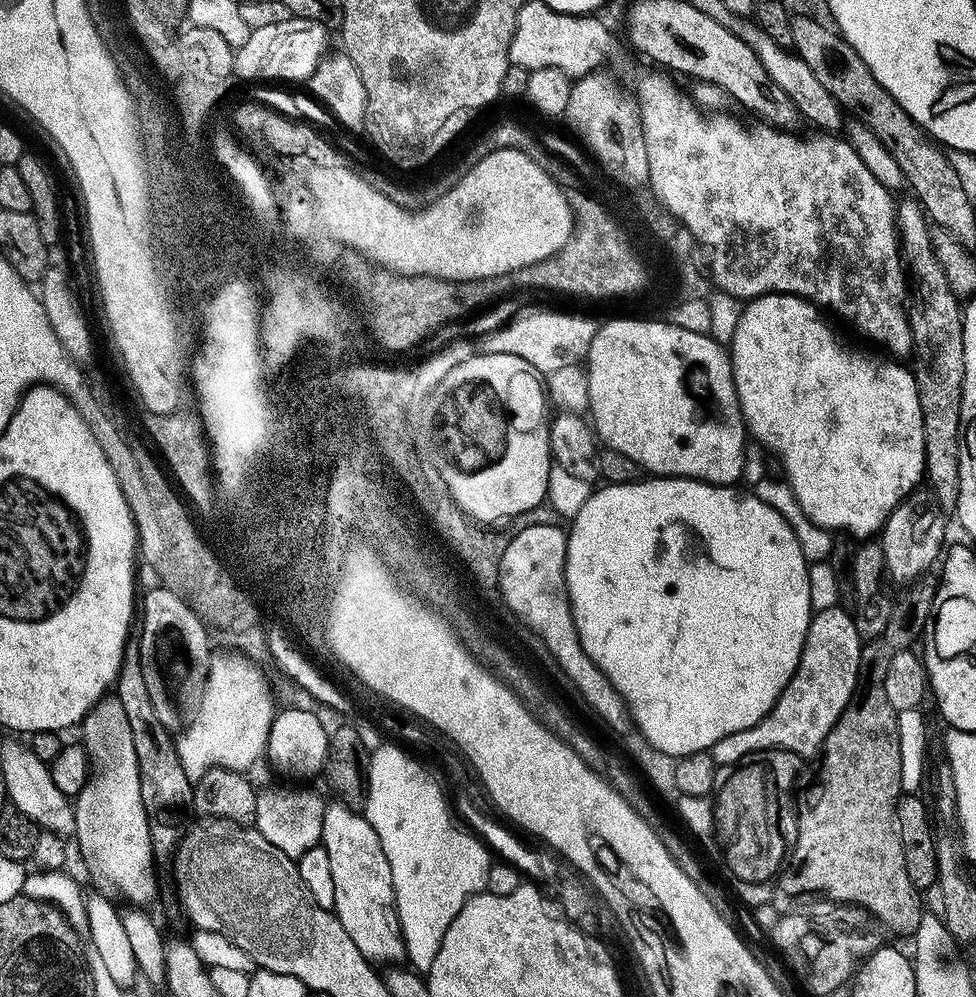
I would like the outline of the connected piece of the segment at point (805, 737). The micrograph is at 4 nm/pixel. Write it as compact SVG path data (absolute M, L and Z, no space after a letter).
M837 606L815 613L809 622L800 661L789 684L782 690L773 708L756 725L726 735L710 749L717 765L733 764L746 754L781 748L795 756L815 757L824 740L838 722L842 710L851 702L861 679L860 649L862 638L856 629L853 613Z

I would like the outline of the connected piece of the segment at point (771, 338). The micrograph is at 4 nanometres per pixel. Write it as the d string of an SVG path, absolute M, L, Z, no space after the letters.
M772 292L769 296L757 296L755 300L747 301L740 313L740 321L734 331L730 343L730 359L732 361L732 377L736 383L736 393L740 399L740 408L744 412L744 423L747 431L752 432L768 448L773 448L781 464L785 466L787 483L792 485L798 498L798 506L806 510L806 514L818 526L827 528L833 533L849 532L852 536L872 538L883 529L896 505L901 504L911 492L921 487L920 479L925 479L925 450L923 408L919 404L919 392L915 374L911 367L903 368L903 363L892 358L879 360L868 352L858 349L848 349L838 337L832 333L832 328L823 320L821 309L800 296L786 296L783 292Z

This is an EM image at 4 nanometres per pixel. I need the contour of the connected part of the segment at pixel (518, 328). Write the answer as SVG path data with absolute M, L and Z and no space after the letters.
M520 312L505 328L500 328L481 340L473 339L471 344L476 354L514 354L530 362L530 366L534 366L537 372L547 374L562 366L580 364L594 342L597 327L597 321L592 321L590 317L571 316L568 312Z

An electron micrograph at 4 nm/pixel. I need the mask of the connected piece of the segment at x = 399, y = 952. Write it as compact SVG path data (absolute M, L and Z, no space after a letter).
M339 802L329 803L324 809L319 843L324 845L326 858L330 858L330 874L334 878L334 911L338 922L342 922L342 930L350 934L350 942L358 946L369 962L399 965L406 953L404 931L396 913L392 871L390 862L386 862L382 842L374 826L370 826L367 815Z

